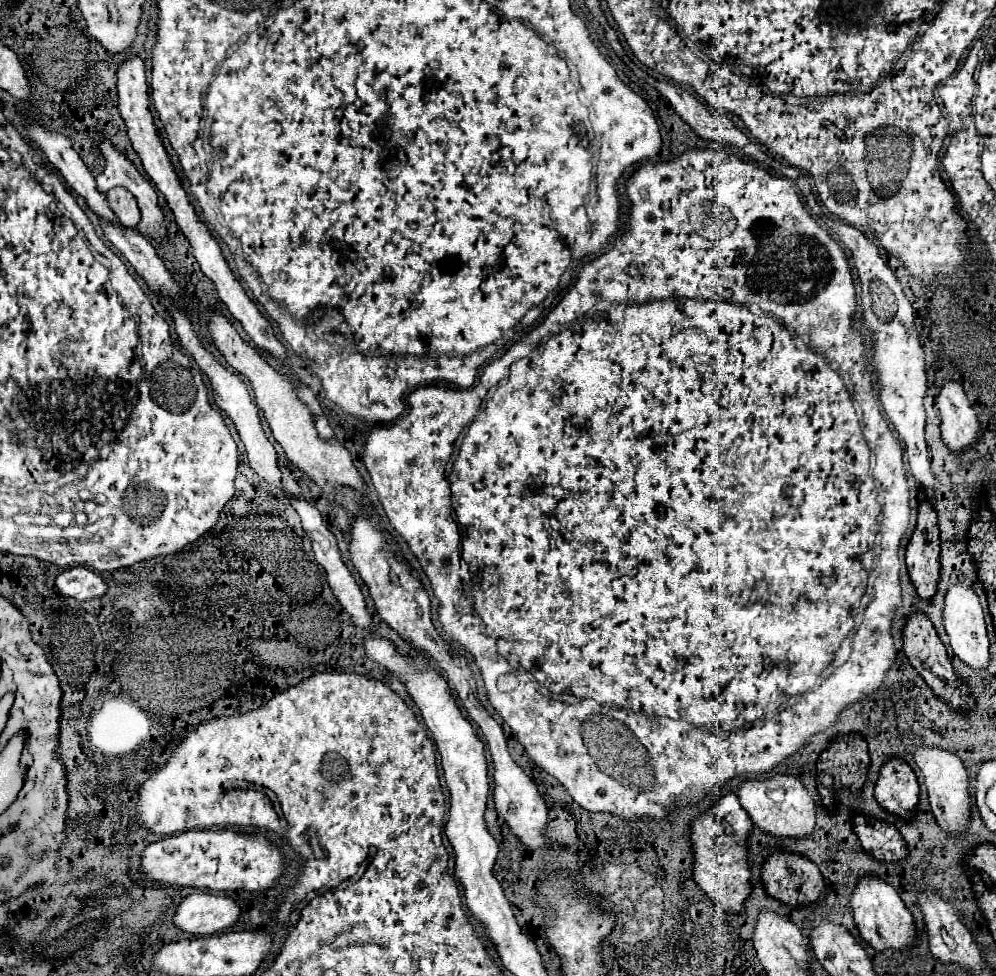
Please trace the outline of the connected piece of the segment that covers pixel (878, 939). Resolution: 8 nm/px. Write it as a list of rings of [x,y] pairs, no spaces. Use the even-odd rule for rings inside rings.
[[[872,873],[858,875],[854,891],[850,895],[850,907],[852,907],[854,921],[860,929],[862,939],[866,939],[874,949],[884,951],[884,949],[890,949],[890,947],[902,949],[902,947],[912,945],[912,941],[916,937],[912,915],[906,909],[906,905],[902,903],[896,889],[890,883],[886,883],[882,877],[872,875]]]

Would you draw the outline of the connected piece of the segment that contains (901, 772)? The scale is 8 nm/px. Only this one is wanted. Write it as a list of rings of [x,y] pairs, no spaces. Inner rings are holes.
[[[890,757],[878,771],[874,795],[890,813],[910,817],[918,805],[918,781],[914,769],[904,759]]]

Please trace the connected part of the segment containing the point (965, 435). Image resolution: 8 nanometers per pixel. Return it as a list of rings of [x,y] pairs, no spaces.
[[[944,381],[936,397],[936,407],[942,421],[942,439],[952,451],[964,451],[966,445],[980,437],[978,415],[972,409],[962,383]]]

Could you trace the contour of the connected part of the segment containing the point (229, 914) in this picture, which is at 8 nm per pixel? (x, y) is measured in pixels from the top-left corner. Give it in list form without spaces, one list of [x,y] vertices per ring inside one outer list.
[[[190,893],[174,913],[174,925],[192,935],[214,935],[236,923],[240,907],[228,895]]]

